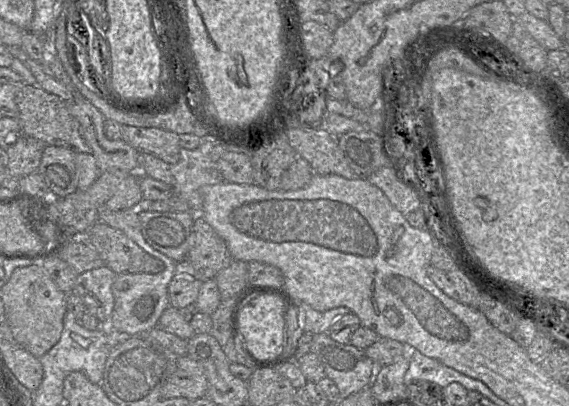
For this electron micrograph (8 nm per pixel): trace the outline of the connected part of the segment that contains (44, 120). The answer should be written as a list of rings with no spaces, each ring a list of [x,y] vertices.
[[[22,84],[16,94],[21,134],[42,141],[45,145],[63,146],[73,153],[92,153],[81,134],[81,126],[69,111],[69,103],[45,91],[37,84]]]

